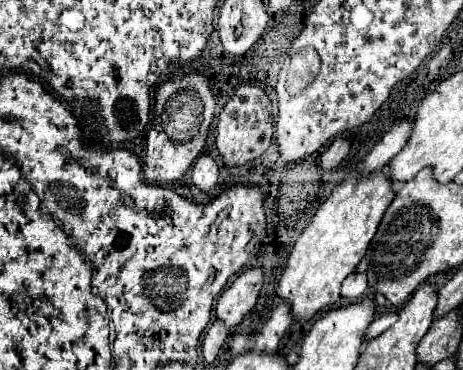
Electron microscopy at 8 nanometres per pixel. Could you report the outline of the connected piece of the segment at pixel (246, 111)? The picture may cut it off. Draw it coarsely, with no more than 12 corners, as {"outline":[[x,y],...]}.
{"outline":[[240,86],[218,116],[226,166],[262,156],[274,134],[270,98]]}

